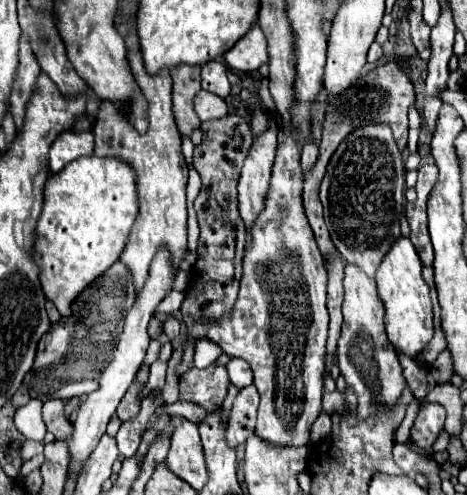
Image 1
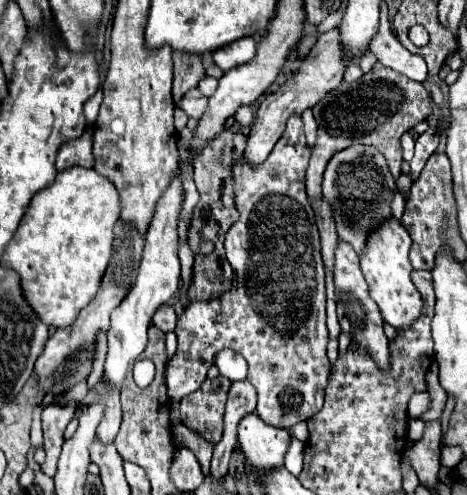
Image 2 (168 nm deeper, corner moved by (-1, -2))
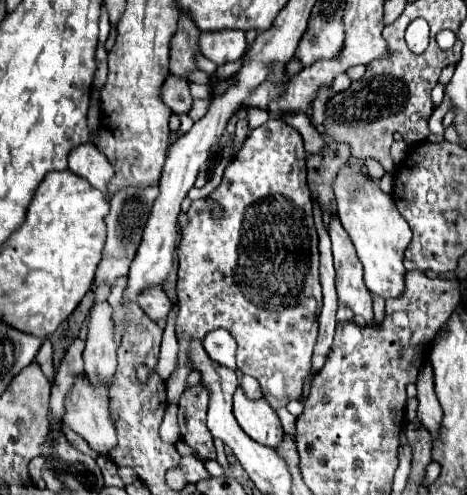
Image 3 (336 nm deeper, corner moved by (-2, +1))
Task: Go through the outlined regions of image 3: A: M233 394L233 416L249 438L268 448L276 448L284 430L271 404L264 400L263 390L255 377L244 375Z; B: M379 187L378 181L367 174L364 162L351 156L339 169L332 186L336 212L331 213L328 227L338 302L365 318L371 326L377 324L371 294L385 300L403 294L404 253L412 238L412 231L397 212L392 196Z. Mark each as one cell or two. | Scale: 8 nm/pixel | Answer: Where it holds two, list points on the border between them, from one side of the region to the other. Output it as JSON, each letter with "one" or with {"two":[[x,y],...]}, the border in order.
{"A":{"two":[[239,387],[251,399],[263,398]]},"B":{"two":[[335,212],[350,238],[363,267],[363,282],[370,294]]}}

